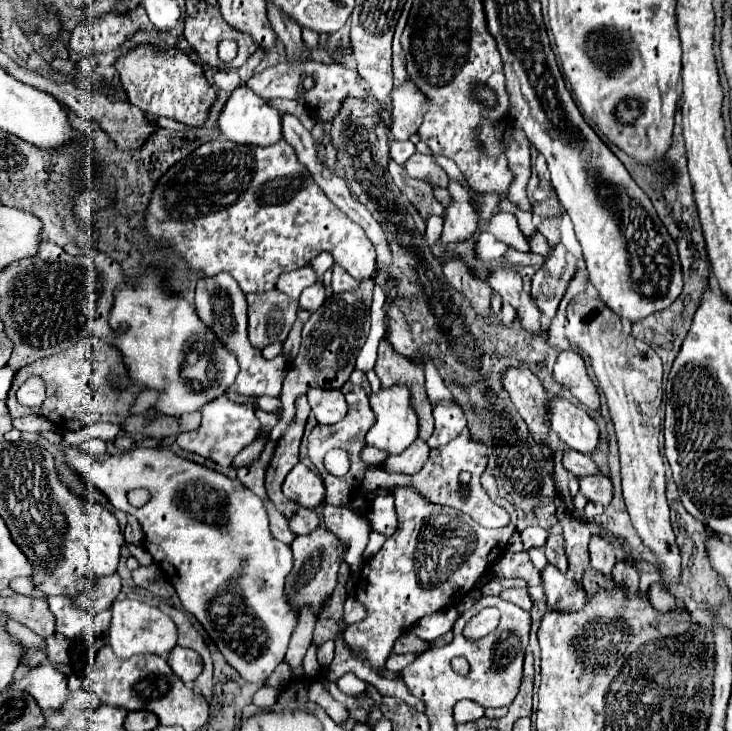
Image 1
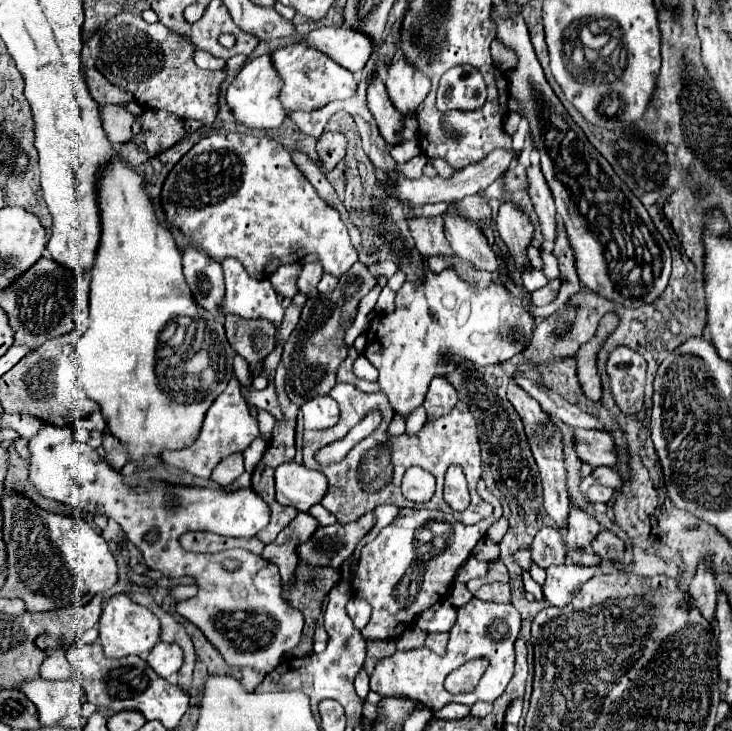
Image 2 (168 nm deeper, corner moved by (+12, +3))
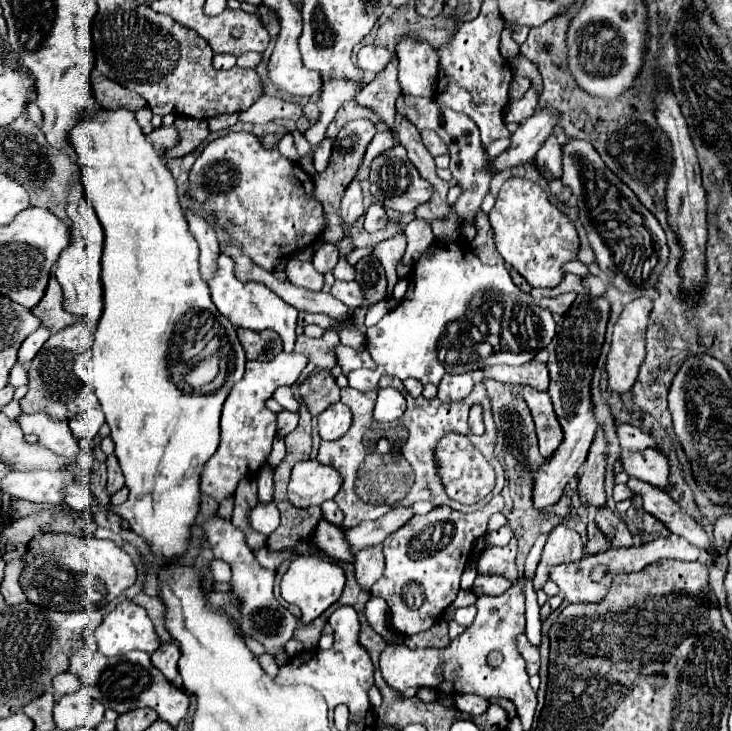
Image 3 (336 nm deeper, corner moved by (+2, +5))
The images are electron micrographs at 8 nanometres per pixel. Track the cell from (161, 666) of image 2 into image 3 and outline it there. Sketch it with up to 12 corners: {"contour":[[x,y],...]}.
{"contour":[[164,642],[152,664],[168,678],[178,676],[180,648]]}

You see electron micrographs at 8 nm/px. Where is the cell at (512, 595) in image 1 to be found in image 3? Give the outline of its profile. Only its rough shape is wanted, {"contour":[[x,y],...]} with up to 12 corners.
{"contour":[[482,576],[474,582],[478,596],[498,596],[510,588],[504,576]]}

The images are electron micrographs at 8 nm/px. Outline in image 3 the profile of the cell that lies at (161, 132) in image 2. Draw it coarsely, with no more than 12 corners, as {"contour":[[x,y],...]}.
{"contour":[[176,116],[180,140],[166,160],[194,152],[208,136],[206,120]]}

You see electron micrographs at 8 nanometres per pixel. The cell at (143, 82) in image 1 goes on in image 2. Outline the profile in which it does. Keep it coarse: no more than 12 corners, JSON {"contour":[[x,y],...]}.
{"contour":[[120,12],[88,36],[94,68],[140,106],[210,126],[226,72]]}

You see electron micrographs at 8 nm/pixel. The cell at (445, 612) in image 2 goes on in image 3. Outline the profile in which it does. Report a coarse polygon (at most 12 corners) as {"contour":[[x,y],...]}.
{"contour":[[476,606],[456,608],[452,618],[446,622],[456,622],[470,626],[476,616]]}

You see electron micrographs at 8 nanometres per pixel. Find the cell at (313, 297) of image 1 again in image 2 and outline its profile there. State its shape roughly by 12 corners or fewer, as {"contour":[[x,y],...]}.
{"contour":[[320,262],[302,266],[298,288],[314,294],[324,270]]}

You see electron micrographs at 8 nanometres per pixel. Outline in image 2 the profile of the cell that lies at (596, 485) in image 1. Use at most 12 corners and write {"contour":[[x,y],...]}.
{"contour":[[594,484],[588,490],[592,502],[610,502],[612,488]]}

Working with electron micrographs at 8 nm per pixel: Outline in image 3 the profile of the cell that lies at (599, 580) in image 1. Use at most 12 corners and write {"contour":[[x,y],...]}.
{"contour":[[588,522],[586,554],[608,550],[610,542]]}

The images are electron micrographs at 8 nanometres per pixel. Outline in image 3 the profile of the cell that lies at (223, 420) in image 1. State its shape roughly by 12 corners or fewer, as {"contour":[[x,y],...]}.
{"contour":[[306,356],[250,360],[222,408],[222,438],[200,476],[220,502],[266,462],[276,414],[264,402]]}

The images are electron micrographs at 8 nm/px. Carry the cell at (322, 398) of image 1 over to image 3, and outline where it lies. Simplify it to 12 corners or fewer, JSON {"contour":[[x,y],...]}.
{"contour":[[342,402],[318,416],[322,440],[338,440],[352,422]]}

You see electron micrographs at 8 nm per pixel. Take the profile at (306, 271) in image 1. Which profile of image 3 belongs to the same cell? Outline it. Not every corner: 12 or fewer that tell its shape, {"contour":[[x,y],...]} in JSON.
{"contour":[[288,260],[286,276],[294,286],[320,290],[324,276],[312,262]]}

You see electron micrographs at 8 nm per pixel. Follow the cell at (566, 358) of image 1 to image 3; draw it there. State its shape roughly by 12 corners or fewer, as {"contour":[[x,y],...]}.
{"contour":[[650,298],[622,310],[606,380],[612,392],[628,392],[644,360]]}

